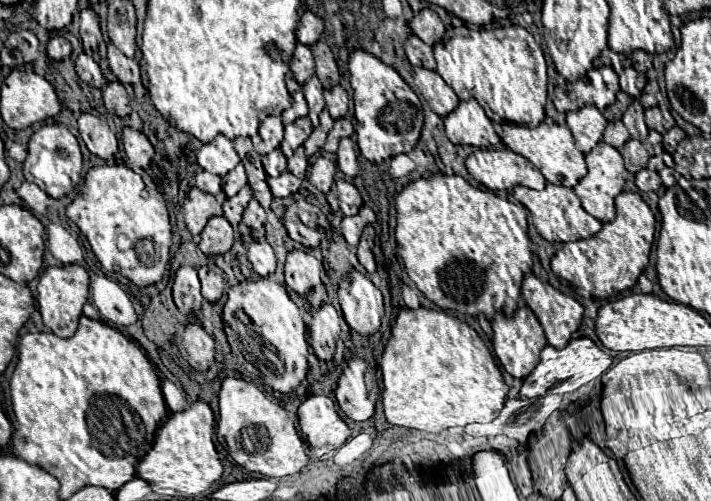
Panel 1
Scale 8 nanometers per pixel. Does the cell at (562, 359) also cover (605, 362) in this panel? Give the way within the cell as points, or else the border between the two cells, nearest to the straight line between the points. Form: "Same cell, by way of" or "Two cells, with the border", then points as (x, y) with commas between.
Same cell, by way of (576, 361)

